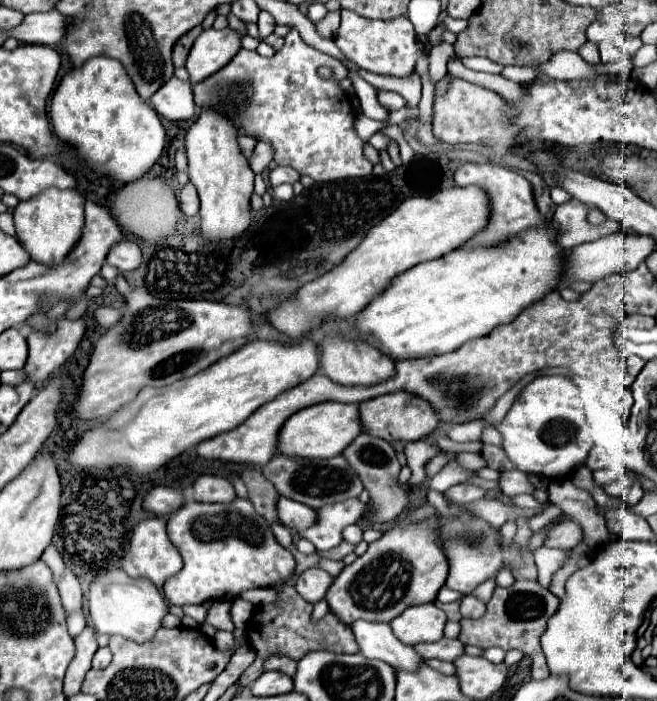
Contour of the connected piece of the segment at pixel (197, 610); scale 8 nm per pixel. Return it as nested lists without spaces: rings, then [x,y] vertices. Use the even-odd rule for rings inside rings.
[[[187,605],[187,607],[183,607],[183,611],[185,611],[185,615],[193,617],[197,623],[203,623],[207,617],[207,609],[203,605]]]

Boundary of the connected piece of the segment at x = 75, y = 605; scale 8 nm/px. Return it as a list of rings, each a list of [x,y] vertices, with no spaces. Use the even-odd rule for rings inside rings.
[[[69,569],[65,571],[65,575],[59,583],[59,593],[61,593],[61,601],[63,601],[63,609],[65,609],[67,617],[81,609],[81,599],[83,599],[81,587],[79,587],[79,581],[75,579],[75,575]]]

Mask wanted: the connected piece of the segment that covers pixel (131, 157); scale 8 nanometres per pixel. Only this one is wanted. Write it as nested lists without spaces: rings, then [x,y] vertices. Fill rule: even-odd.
[[[93,57],[65,73],[51,97],[49,115],[55,135],[71,143],[91,169],[125,183],[149,171],[165,147],[159,115],[133,89],[125,67],[109,57]]]

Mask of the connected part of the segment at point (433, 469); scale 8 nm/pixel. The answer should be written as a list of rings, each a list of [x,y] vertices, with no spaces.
[[[441,451],[437,457],[433,457],[433,459],[427,463],[427,479],[431,479],[431,477],[447,463],[447,453],[449,453],[449,451]]]

